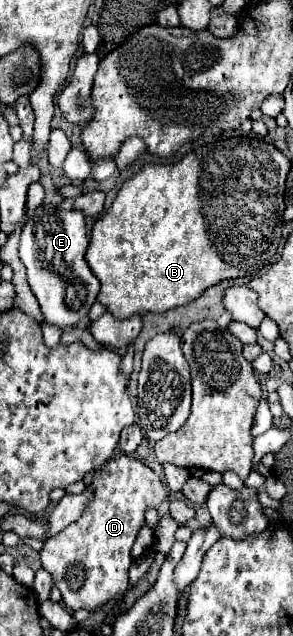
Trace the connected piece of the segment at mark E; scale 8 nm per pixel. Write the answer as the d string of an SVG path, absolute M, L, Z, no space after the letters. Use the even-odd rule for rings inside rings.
M40 205L22 229L18 255L26 267L30 289L40 303L44 323L56 325L62 331L76 327L78 321L88 315L100 289L98 279L84 259L86 249L86 221L84 215L76 211L62 211L54 205Z

